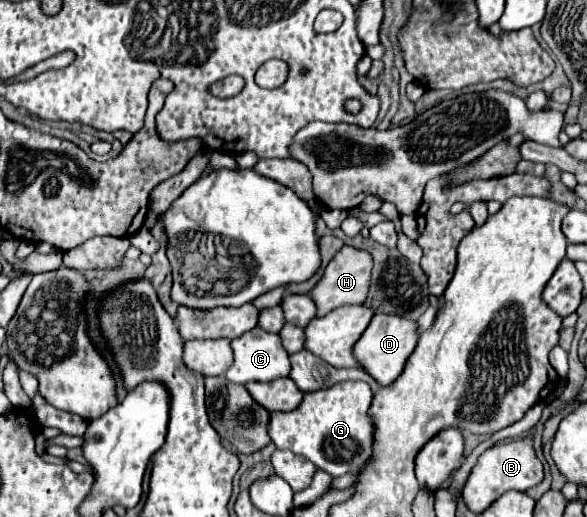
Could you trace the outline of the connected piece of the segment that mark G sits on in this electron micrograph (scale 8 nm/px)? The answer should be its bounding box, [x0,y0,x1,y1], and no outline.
[269,381,373,477]

